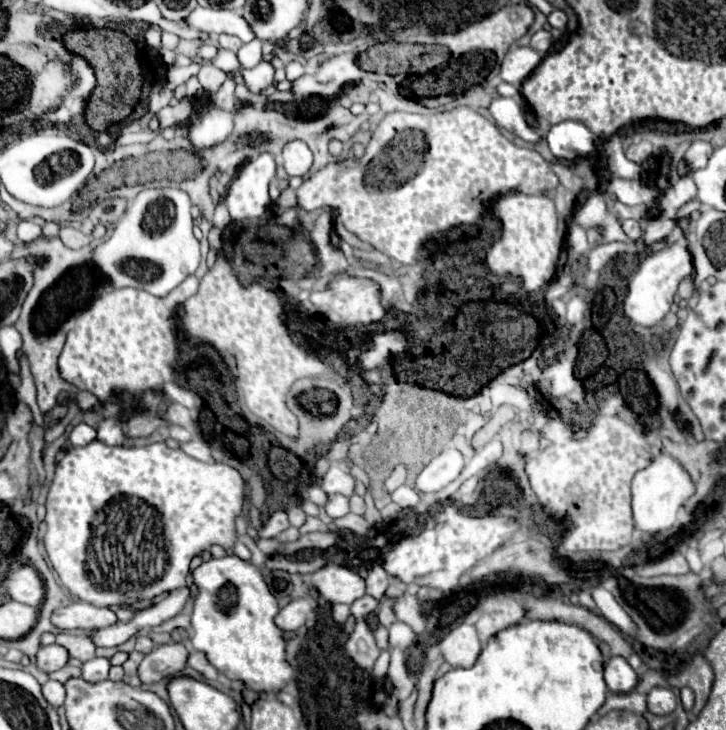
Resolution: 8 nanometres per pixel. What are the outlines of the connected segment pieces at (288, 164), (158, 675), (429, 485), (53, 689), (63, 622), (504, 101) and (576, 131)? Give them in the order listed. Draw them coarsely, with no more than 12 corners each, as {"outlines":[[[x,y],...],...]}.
{"outlines":[[[289,142],[283,168],[289,176],[307,176],[313,154],[307,144]],[[163,644],[139,664],[143,684],[177,676],[187,664],[183,644]],[[443,450],[417,476],[417,492],[443,490],[461,474],[459,450]],[[57,680],[43,684],[43,696],[53,708],[65,700],[65,686]],[[73,602],[53,612],[59,630],[105,628],[117,622],[109,608]],[[495,98],[489,106],[497,126],[531,144],[541,136],[525,122],[513,98]],[[573,120],[551,126],[557,160],[591,154],[595,136]]]}

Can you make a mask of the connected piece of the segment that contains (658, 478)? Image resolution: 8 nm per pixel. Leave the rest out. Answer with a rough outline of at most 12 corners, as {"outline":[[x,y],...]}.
{"outline":[[673,456],[633,478],[633,520],[651,536],[673,526],[695,494]]}

